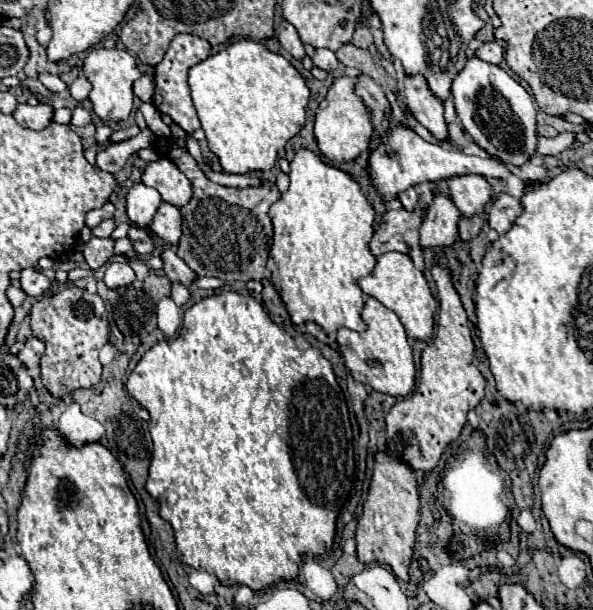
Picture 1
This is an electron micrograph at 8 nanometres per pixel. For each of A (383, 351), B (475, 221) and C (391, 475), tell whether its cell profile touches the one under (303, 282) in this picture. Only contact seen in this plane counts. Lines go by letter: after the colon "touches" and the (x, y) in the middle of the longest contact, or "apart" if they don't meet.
A: touches (362, 321)
B: apart
C: apart

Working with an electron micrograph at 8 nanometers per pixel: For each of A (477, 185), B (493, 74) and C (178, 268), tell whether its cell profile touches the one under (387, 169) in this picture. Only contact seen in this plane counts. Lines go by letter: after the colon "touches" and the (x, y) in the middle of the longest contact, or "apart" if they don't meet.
A: touches (467, 173)
B: touches (500, 160)
C: apart

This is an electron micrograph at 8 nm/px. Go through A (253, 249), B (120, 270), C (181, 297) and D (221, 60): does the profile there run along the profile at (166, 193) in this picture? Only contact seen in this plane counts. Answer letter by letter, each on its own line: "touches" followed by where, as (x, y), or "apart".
A: touches (184, 175)
B: apart
C: apart
D: apart

